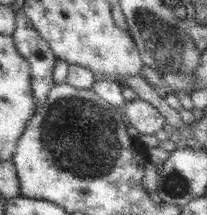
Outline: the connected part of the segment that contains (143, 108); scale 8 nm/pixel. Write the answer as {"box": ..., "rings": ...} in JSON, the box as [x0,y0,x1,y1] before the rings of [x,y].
{"box":[123,98,167,135],"rings":[[[140,98],[128,101],[123,108],[127,120],[141,135],[157,135],[160,130],[164,131],[167,124],[166,117],[156,105]]]}

